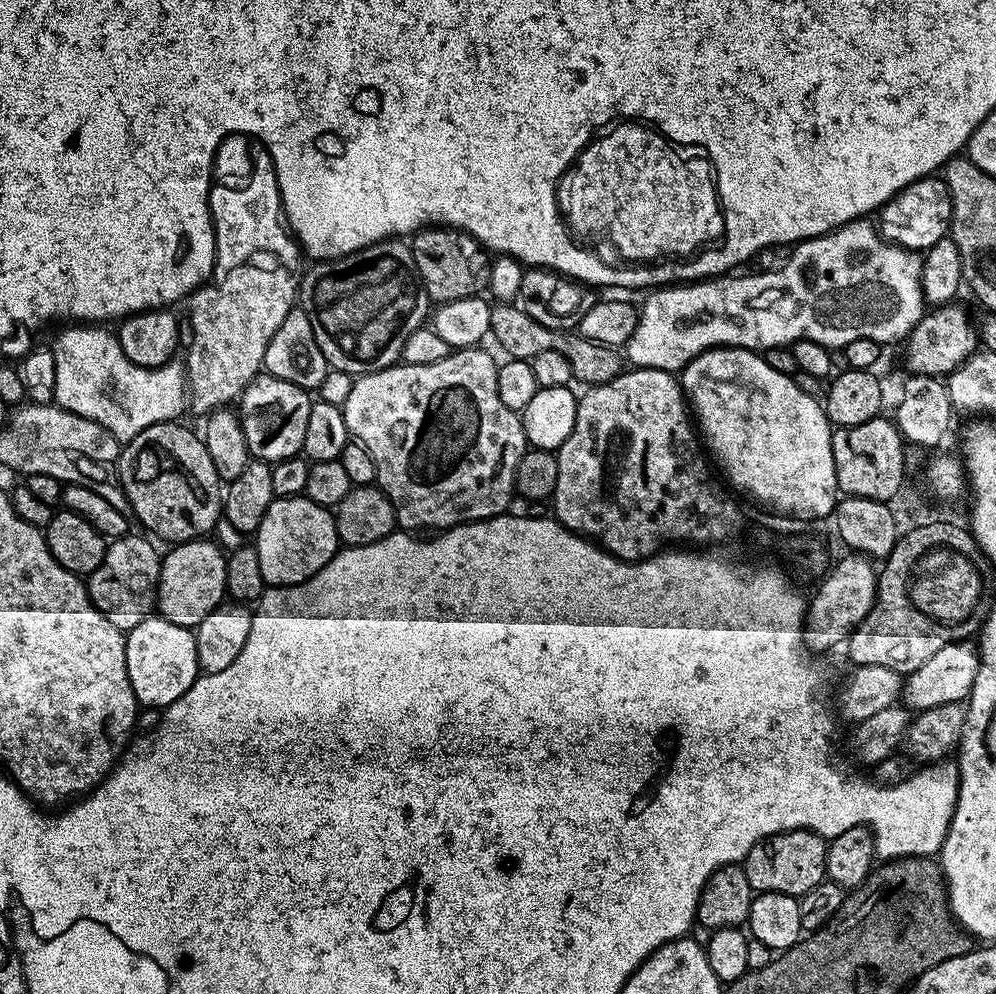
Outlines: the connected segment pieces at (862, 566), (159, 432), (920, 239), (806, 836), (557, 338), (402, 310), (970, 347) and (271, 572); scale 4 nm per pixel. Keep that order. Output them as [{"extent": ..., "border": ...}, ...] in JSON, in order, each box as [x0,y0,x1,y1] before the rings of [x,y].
[{"extent":[804,554,878,653],"border":[[[844,554],[840,561],[829,570],[824,581],[816,588],[806,604],[804,640],[813,653],[828,652],[845,643],[848,637],[870,614],[876,601],[878,568],[869,557],[859,554]]]},{"extent":[118,422,222,546],"border":[[[169,422],[142,430],[142,434],[121,447],[118,465],[120,485],[124,487],[124,493],[132,507],[131,515],[140,519],[145,533],[153,532],[148,534],[157,541],[169,540],[167,543],[172,546],[207,537],[208,531],[215,526],[216,519],[219,521],[222,516],[222,481],[218,470],[214,470],[214,462],[210,462],[210,454],[203,439],[182,425],[180,422]]]},{"extent":[878,175,952,250],"border":[[[935,175],[906,186],[894,199],[879,209],[878,231],[890,244],[900,244],[904,248],[926,250],[934,246],[944,236],[949,235],[952,219],[952,195],[943,179]]]},{"extent":[742,828,827,898],"border":[[[795,828],[764,837],[744,855],[742,867],[753,893],[777,892],[799,898],[814,890],[814,886],[825,883],[827,853],[825,837],[807,828]]]},{"extent":[491,302,626,386],"border":[[[500,302],[492,309],[491,339],[497,340],[508,351],[507,355],[513,360],[527,360],[531,362],[534,354],[543,354],[546,350],[554,350],[563,354],[566,362],[570,362],[570,370],[577,381],[581,380],[584,386],[595,386],[610,382],[621,372],[625,371],[626,364],[615,347],[600,344],[597,340],[588,340],[576,330],[560,331],[550,329],[530,318],[530,314],[512,302]]]},{"extent":[298,238,430,378],"border":[[[389,238],[349,256],[321,260],[313,265],[309,272],[307,269],[303,273],[298,304],[310,318],[310,326],[314,326],[318,350],[322,350],[328,367],[348,372],[355,378],[397,363],[406,338],[410,338],[410,334],[414,334],[414,330],[418,330],[430,316],[430,301],[416,269],[411,247],[403,239]]]},{"extent":[904,302,978,377],"border":[[[949,302],[943,306],[933,307],[925,311],[915,328],[908,333],[906,345],[908,353],[904,360],[908,363],[907,371],[918,375],[947,377],[955,368],[960,368],[972,357],[978,348],[978,328],[972,325],[968,312],[959,308],[959,303]]]},{"extent":[254,495,338,585],"border":[[[303,495],[277,498],[254,533],[254,547],[265,585],[304,584],[326,567],[338,551],[335,515]]]}]

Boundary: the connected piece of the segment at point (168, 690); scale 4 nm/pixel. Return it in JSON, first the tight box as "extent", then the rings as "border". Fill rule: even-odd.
{"extent":[124,614,198,709],"border":[[[153,614],[134,626],[124,638],[126,670],[137,701],[148,708],[167,709],[190,690],[198,675],[196,663],[196,634],[166,617]]]}

